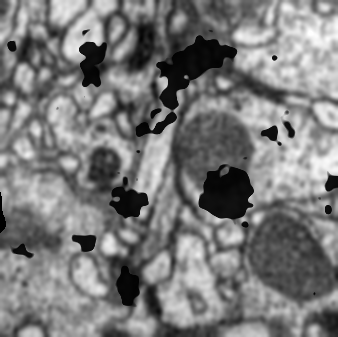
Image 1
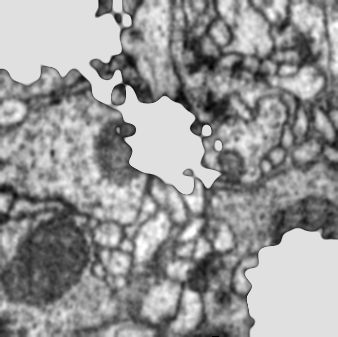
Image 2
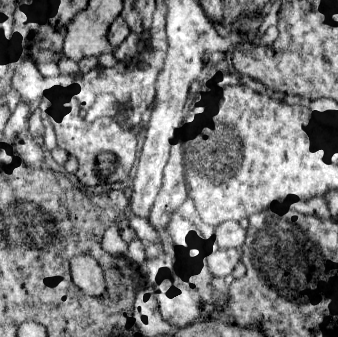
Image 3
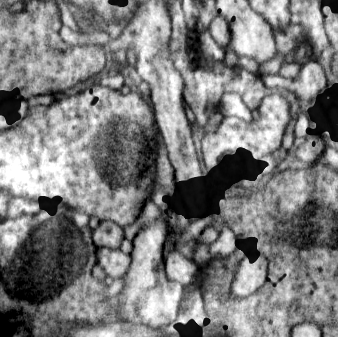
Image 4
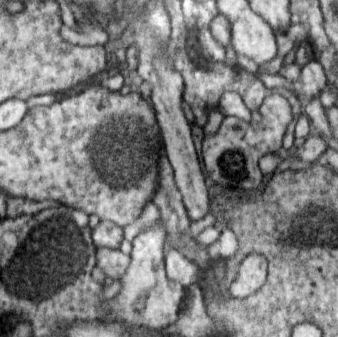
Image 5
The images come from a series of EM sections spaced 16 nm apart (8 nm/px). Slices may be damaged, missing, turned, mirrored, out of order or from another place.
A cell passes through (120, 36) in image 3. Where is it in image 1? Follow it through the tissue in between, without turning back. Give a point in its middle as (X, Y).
(116, 27)

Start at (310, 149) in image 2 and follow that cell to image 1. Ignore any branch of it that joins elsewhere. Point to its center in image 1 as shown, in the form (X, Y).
(20, 145)

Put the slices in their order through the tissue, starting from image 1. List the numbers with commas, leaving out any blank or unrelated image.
1, 5, 4, 3, 2

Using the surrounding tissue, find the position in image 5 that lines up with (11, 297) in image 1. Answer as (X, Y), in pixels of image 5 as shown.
(326, 297)

